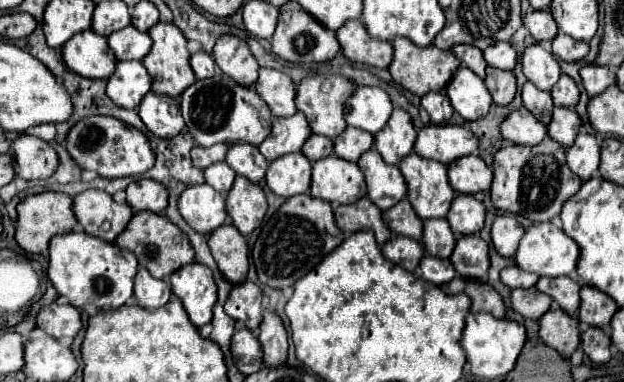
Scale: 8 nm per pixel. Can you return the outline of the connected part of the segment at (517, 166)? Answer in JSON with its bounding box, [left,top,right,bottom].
[491,137,581,223]

